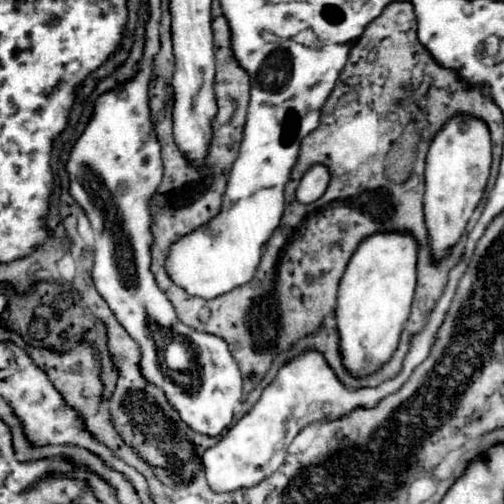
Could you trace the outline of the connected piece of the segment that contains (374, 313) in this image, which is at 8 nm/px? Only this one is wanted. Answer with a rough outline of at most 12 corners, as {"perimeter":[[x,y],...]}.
{"perimeter":[[375,233],[339,283],[345,371],[399,345],[417,281],[409,233]]}

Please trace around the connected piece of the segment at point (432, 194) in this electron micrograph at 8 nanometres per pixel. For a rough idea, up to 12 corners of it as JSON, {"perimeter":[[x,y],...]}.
{"perimeter":[[453,117],[425,165],[433,263],[465,233],[491,167],[491,135]]}

